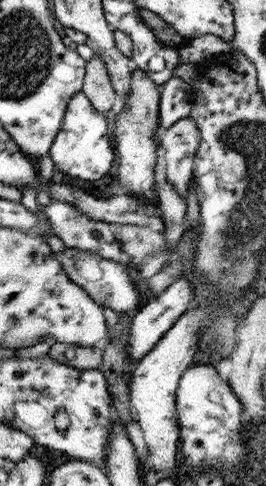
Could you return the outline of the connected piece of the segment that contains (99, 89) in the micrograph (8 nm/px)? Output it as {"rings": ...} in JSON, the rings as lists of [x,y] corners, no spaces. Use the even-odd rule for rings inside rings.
{"rings":[[[97,55],[96,60],[88,61],[82,90],[91,101],[95,112],[105,115],[113,108],[113,104],[117,100],[117,93],[106,64],[99,60],[101,58]]]}

